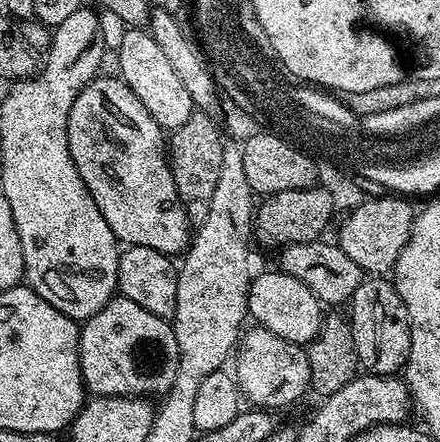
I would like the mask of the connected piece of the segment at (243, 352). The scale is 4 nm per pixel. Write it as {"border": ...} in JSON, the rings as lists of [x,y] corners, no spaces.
{"border":[[[249,327],[243,333],[234,356],[236,368],[234,375],[240,391],[248,396],[262,410],[281,410],[287,404],[300,400],[310,388],[310,362],[307,351],[299,344],[286,342],[286,338],[278,338],[268,328]]]}

